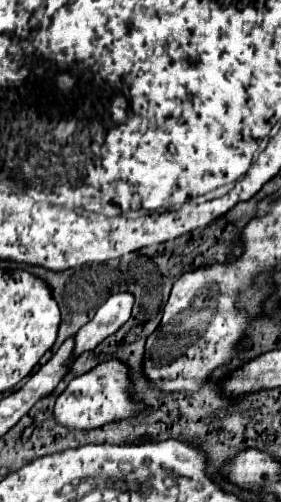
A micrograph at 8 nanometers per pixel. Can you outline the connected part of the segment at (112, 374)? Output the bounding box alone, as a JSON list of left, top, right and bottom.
[54,360,144,430]

